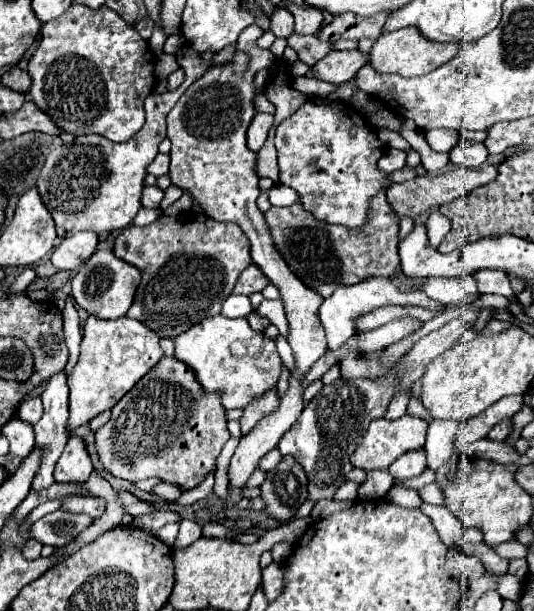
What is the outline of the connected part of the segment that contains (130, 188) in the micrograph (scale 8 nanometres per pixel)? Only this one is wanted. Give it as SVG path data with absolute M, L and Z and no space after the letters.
M189 46L179 48L177 62L185 70L185 82L179 86L179 90L167 94L151 94L145 100L145 126L131 140L115 144L101 134L87 134L75 138L71 144L61 144L51 150L37 178L37 190L47 208L61 208L51 210L57 236L65 238L81 230L93 230L97 234L115 232L131 224L141 208L141 192L145 188L147 166L155 160L159 152L157 146L167 136L165 118L169 110L175 106L181 94L185 94L187 86L191 86L191 82L209 70L209 62L205 62Z

